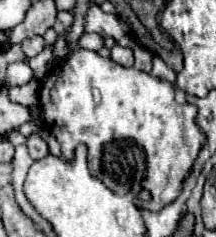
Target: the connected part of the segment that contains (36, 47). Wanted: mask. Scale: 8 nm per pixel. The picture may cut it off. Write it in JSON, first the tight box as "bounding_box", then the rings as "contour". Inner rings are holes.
{"bounding_box":[21,37,45,57],"contour":[[[33,37],[33,39],[23,41],[23,43],[21,43],[21,47],[23,47],[23,53],[25,53],[27,57],[35,57],[35,55],[39,55],[39,53],[43,51],[45,43],[43,43],[43,39],[41,39],[41,37]]]}

